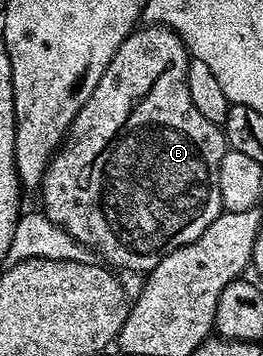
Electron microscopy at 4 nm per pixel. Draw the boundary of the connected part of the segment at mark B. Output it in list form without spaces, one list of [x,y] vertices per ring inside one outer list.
[[[148,23],[146,26],[139,26],[132,31],[130,36],[121,42],[117,54],[109,62],[105,74],[97,82],[89,102],[81,106],[77,118],[71,123],[71,129],[63,137],[63,143],[59,145],[59,151],[52,156],[47,169],[43,175],[41,193],[43,192],[43,204],[41,211],[57,226],[61,226],[69,233],[75,241],[83,245],[84,249],[96,252],[112,269],[127,268],[131,274],[146,274],[161,262],[173,250],[201,238],[209,226],[223,211],[221,202],[221,190],[219,189],[219,167],[221,158],[229,150],[227,137],[220,125],[209,122],[197,106],[193,106],[193,98],[189,98],[189,86],[187,85],[187,65],[189,53],[183,39],[173,28],[164,28],[162,24]]]

